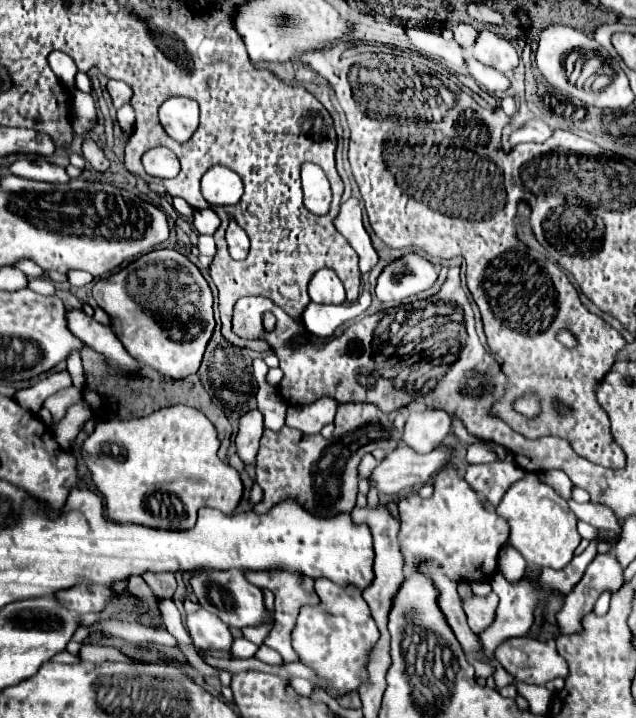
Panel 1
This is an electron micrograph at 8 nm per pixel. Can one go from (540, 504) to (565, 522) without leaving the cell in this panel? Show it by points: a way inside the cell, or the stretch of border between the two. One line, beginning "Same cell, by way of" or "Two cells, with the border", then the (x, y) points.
Same cell, by way of (552, 515)

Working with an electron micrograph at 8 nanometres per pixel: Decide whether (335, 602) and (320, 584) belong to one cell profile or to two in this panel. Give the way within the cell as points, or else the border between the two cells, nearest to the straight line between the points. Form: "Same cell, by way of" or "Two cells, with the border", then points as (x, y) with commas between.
Same cell, by way of (324, 595)

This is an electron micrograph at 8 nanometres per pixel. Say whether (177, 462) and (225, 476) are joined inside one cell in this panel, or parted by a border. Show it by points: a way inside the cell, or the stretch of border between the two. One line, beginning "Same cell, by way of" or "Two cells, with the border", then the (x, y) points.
Same cell, by way of (201, 475)

